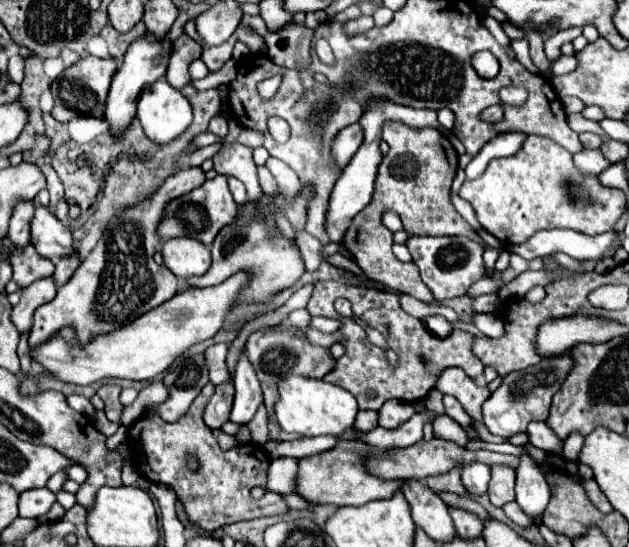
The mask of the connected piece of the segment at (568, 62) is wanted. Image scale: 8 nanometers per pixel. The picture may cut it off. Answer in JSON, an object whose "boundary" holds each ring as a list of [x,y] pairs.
{"boundary":[[[561,56],[559,60],[551,62],[553,74],[569,74],[577,68],[577,58],[575,56]]]}

